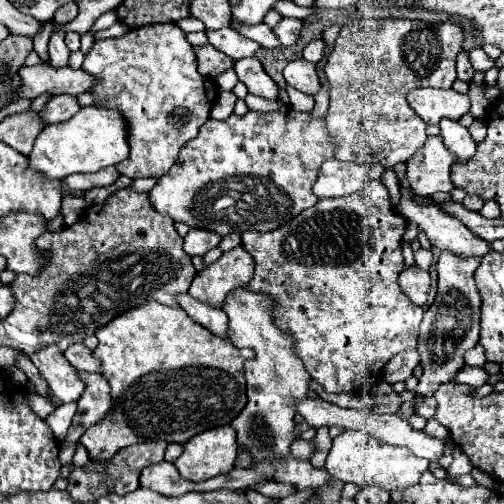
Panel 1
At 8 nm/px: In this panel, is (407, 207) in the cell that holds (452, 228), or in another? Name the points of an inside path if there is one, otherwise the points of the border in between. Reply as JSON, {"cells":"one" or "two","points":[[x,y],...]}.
{"cells":"one","points":[[448,231]]}

